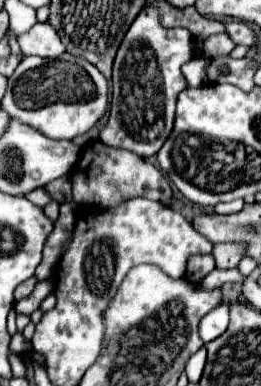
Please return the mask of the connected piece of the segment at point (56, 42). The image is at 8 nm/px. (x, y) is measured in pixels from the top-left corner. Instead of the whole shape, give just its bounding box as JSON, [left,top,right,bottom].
[17,23,65,59]

